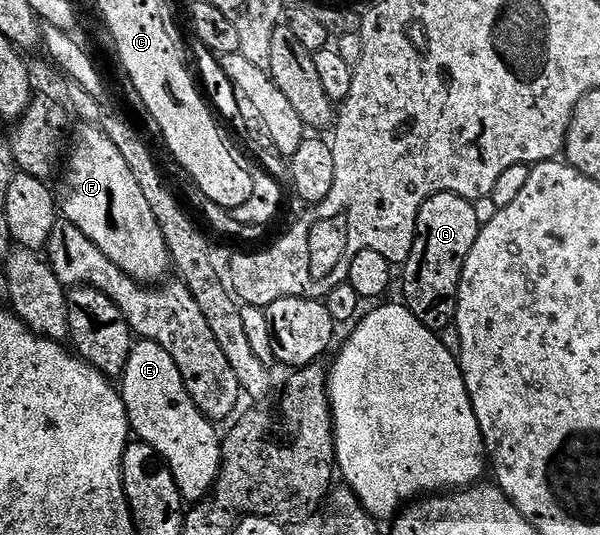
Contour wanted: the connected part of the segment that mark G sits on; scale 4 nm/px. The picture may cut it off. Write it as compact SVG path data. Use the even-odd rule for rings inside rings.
M439 192L426 200L416 216L416 236L408 260L402 265L402 303L417 319L427 320L427 315L443 299L451 300L455 296L464 262L470 249L474 249L474 241L482 226L482 218L476 212L476 207L475 202L458 197L454 192Z

